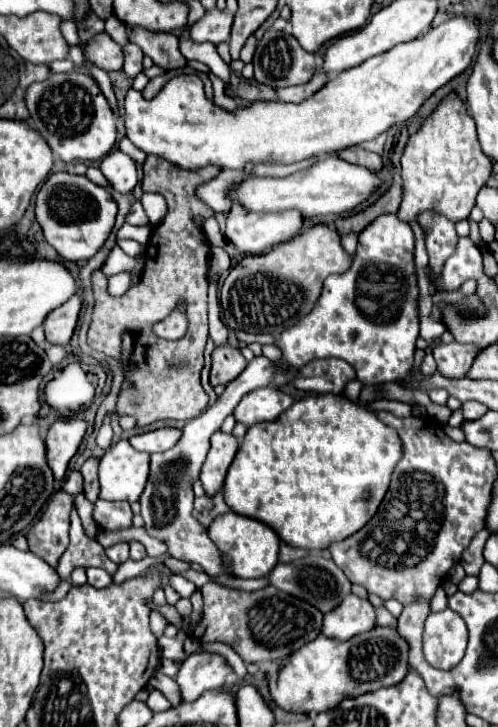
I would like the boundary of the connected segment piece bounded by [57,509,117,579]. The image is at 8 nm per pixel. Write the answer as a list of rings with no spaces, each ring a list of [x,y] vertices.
[[[75,509],[71,511],[71,533],[69,533],[69,537],[69,547],[61,555],[59,565],[57,565],[57,573],[63,579],[69,579],[69,575],[75,567],[103,567],[109,573],[117,571],[117,565],[105,555],[105,549],[101,545],[97,545],[97,541],[87,539]]]

